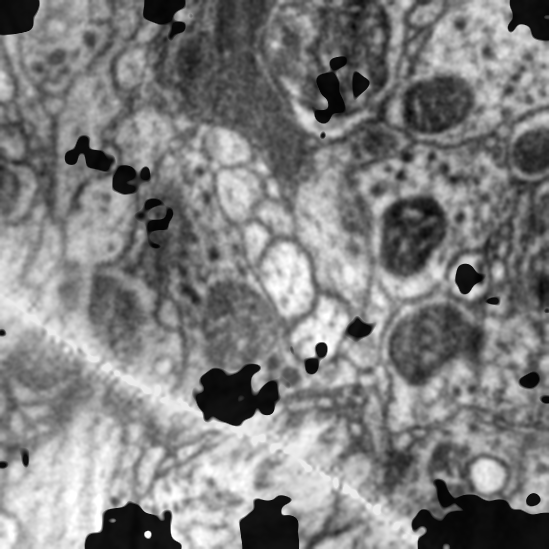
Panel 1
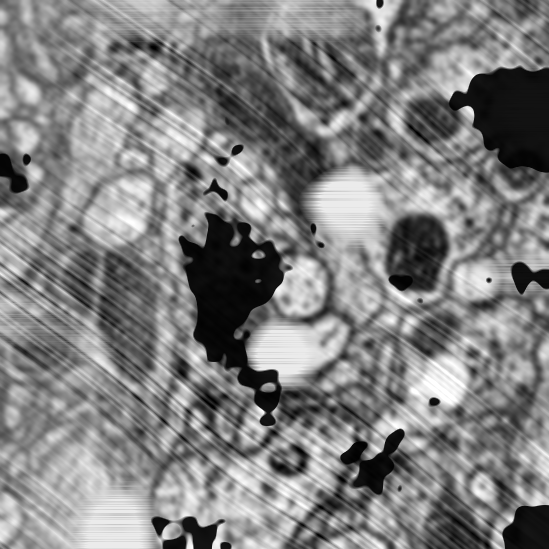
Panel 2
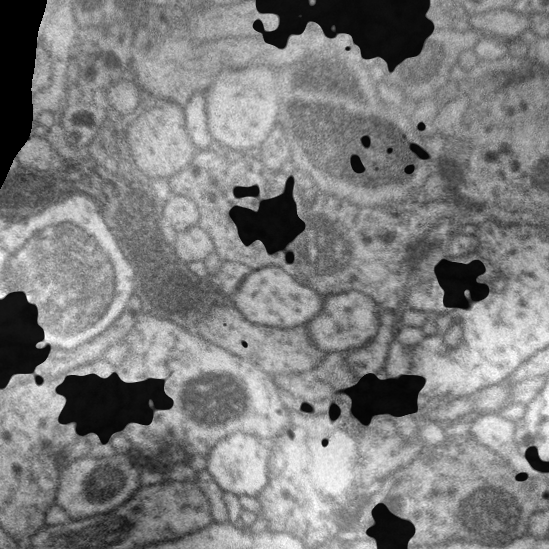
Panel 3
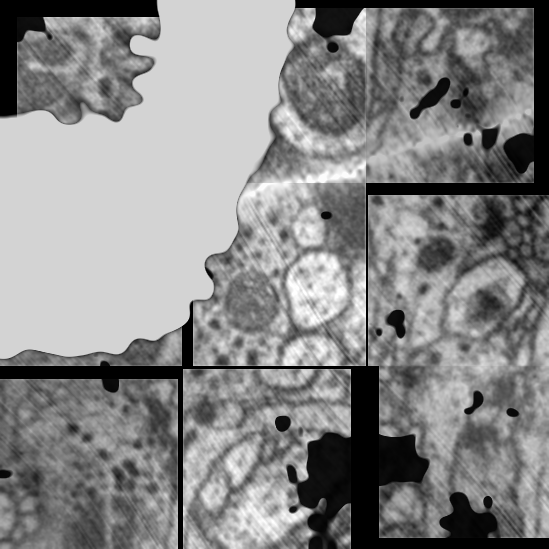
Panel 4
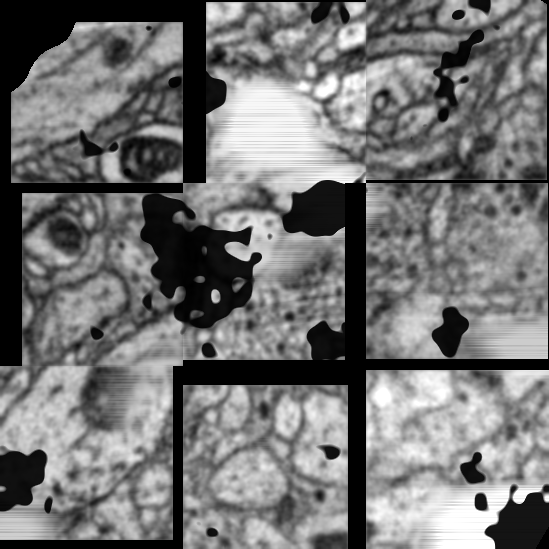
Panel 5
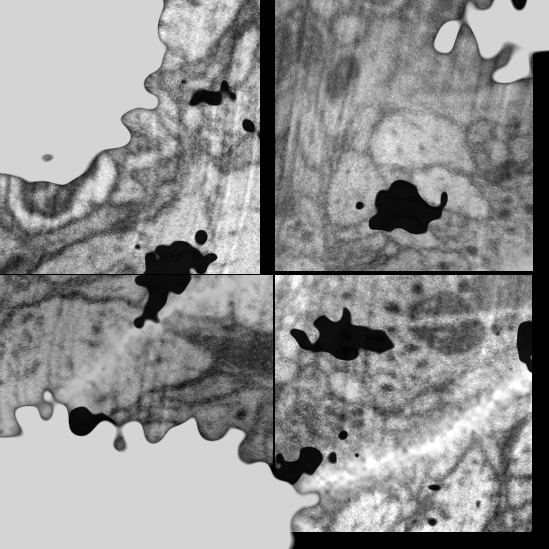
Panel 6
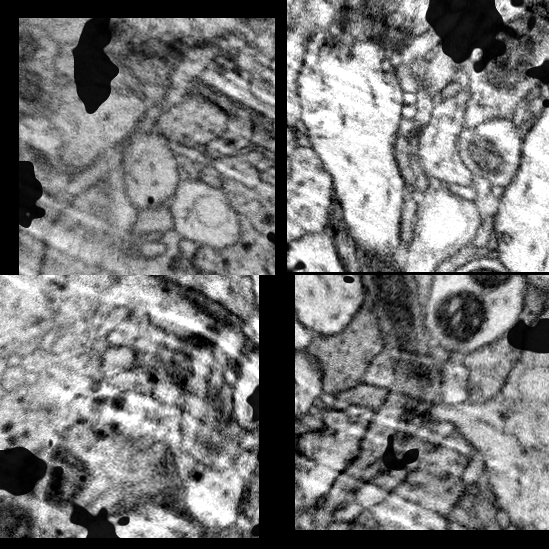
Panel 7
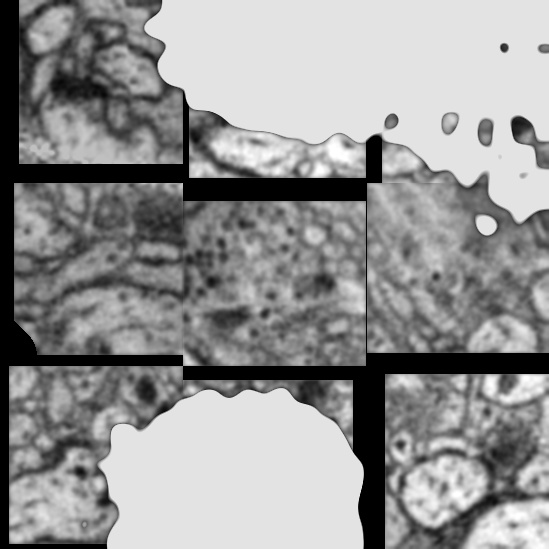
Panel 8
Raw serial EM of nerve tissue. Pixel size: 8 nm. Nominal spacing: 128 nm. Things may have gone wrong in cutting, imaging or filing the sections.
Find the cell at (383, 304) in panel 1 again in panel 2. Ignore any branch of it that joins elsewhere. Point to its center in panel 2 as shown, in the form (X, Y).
(365, 347)

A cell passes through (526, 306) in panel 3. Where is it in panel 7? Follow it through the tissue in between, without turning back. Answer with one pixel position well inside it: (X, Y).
(304, 478)

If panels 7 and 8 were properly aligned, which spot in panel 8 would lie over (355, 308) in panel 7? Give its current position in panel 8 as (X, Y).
(427, 522)

